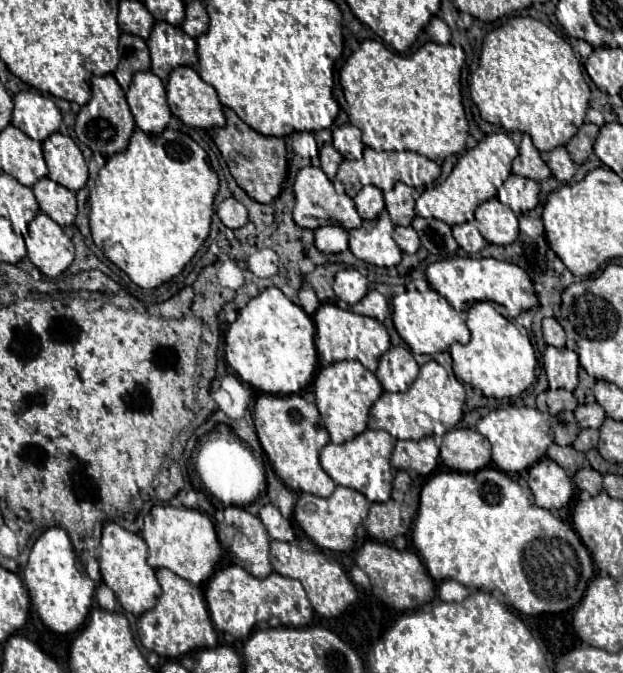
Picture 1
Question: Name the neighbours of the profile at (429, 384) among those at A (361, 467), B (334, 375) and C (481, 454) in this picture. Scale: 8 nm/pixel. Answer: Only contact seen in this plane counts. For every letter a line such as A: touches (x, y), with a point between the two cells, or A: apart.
A: touches (383, 431)
B: touches (370, 407)
C: touches (448, 431)

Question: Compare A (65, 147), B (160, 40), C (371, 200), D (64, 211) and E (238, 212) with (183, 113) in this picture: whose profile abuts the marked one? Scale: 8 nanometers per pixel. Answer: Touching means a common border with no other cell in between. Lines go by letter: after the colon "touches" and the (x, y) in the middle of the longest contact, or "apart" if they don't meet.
A: apart
B: touches (178, 67)
C: apart
D: apart
E: apart

